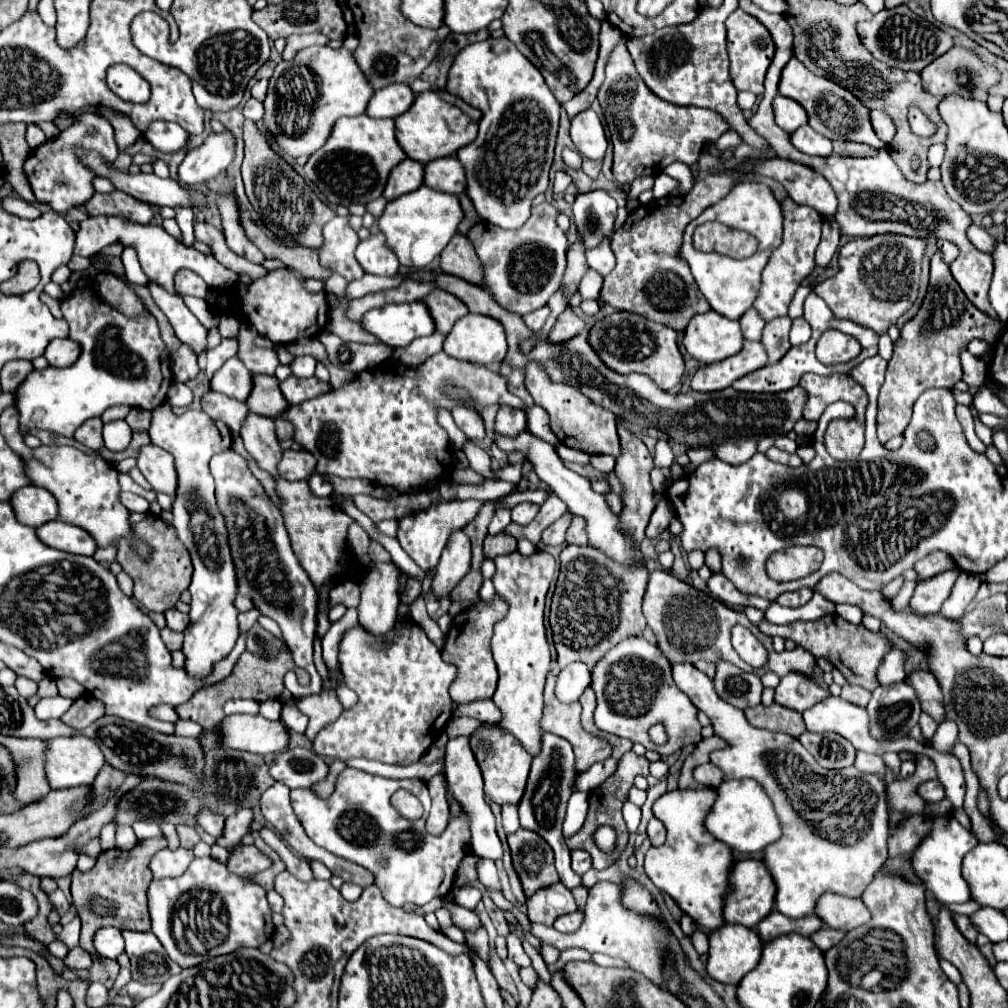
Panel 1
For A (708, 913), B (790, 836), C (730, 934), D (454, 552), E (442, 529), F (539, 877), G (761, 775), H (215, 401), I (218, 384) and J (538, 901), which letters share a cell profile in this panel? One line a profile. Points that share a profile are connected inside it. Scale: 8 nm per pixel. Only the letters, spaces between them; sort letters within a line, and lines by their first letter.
A
B G
C
D
E
F
H
I
J

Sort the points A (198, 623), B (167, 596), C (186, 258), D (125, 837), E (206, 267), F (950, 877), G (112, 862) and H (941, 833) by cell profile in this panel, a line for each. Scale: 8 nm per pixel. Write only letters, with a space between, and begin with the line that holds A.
A
B
C E
D
F H
G

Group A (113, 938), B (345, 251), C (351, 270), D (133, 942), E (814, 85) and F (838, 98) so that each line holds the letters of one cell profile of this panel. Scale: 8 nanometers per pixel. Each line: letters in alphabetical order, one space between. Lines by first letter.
A
B C
D
E F

